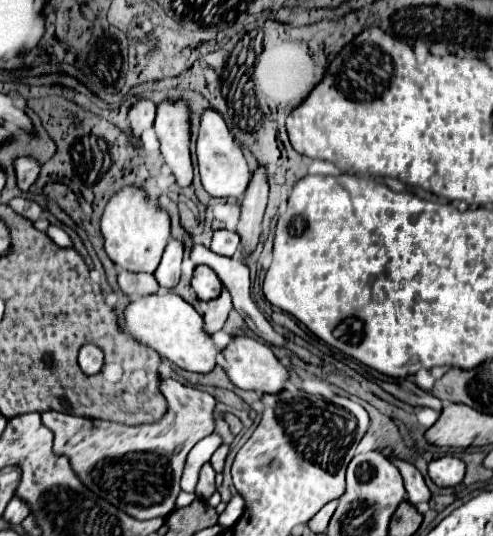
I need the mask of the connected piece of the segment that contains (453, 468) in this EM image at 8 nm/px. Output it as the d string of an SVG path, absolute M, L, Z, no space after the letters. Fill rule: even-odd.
M441 457L429 463L427 473L437 487L455 487L465 475L465 465L457 457Z

